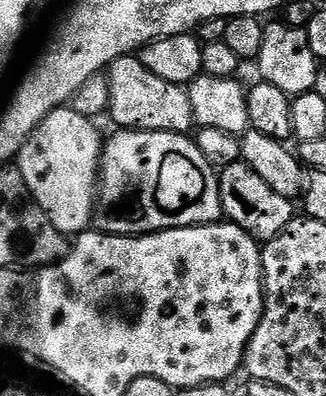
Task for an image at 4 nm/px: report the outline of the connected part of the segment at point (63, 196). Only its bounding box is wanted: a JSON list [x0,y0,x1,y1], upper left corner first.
[18,107,105,238]

